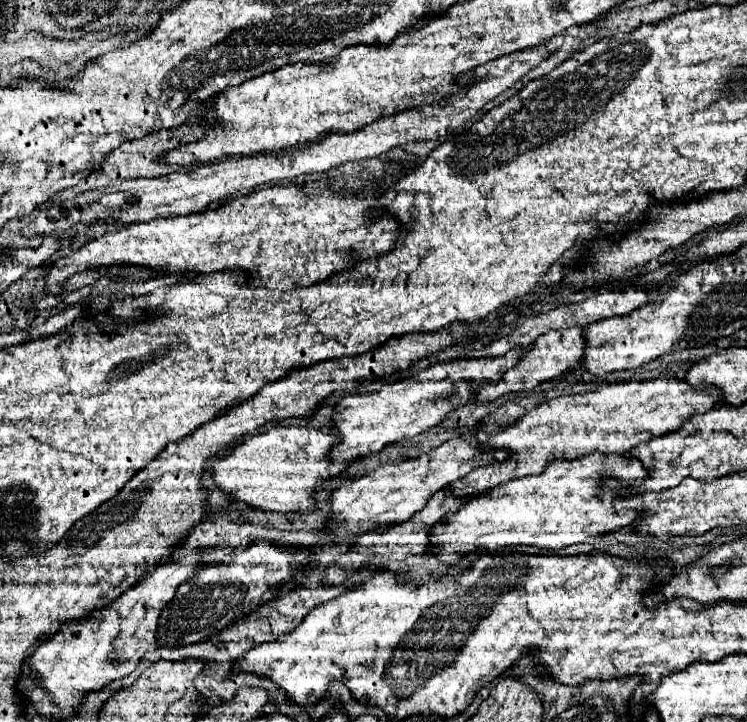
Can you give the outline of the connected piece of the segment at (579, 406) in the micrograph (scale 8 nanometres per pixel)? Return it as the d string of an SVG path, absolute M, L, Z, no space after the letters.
M668 370L652 380L614 382L604 384L594 392L554 398L530 410L516 424L482 438L484 448L504 448L512 452L512 456L506 460L506 468L472 470L468 476L456 480L448 488L462 496L476 494L514 478L540 474L546 464L558 458L574 460L590 452L626 454L630 448L642 442L648 442L666 432L674 432L690 416L716 408L720 400L722 394L712 384L698 390L692 388L686 380L668 374Z

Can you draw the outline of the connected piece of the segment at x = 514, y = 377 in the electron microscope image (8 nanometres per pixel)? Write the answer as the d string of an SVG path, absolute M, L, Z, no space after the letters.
M574 326L574 328L550 330L550 332L542 334L542 336L534 342L532 352L524 354L524 356L518 360L518 364L512 366L508 372L504 372L504 376L502 376L498 382L480 388L476 400L480 400L480 402L492 402L492 400L496 400L496 398L500 398L500 396L504 396L504 394L510 394L510 392L532 390L532 388L536 388L538 384L546 382L546 380L554 380L554 378L562 376L564 372L574 370L576 366L580 366L582 356L584 356L584 350L586 350L584 332L586 332L584 326Z

